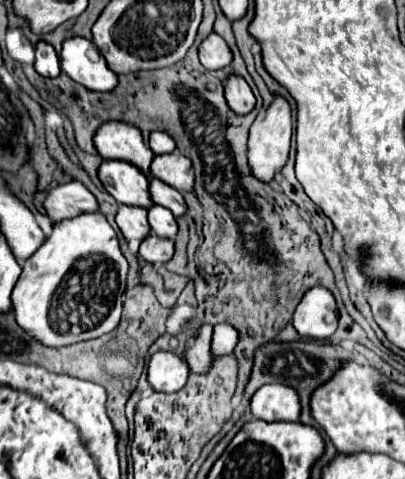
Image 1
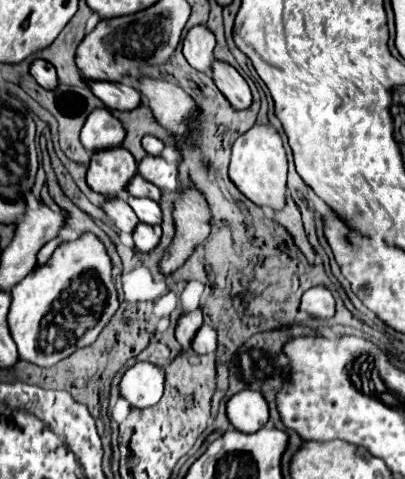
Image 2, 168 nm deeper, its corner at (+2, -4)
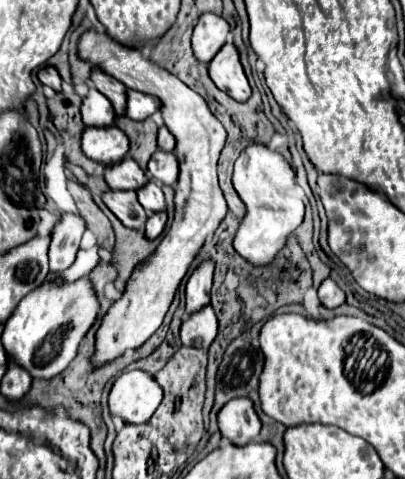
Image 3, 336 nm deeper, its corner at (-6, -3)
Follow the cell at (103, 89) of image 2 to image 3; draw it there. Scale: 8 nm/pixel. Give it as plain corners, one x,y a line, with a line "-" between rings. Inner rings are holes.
128,90
128,108
126,108
128,118
146,120
158,110
160,110
160,100
156,96
136,92
136,90

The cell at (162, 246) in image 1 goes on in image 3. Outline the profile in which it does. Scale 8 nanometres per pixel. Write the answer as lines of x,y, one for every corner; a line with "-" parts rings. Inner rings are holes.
162,210
160,214
152,214
152,216
148,218
148,222
146,222
146,236
148,236
148,238
156,238
156,236
164,230
166,220
168,220
166,210

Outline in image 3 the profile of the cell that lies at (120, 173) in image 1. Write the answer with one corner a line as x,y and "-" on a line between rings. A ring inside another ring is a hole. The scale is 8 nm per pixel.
86,126
82,134
82,150
88,158
100,162
102,166
112,166
126,156
128,138
116,126

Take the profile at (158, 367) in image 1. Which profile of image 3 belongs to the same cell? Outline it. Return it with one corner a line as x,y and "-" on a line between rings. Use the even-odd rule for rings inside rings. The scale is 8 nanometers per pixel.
132,370
124,372
112,386
108,396
110,416
122,418
126,424
144,424
162,400
162,390
154,376

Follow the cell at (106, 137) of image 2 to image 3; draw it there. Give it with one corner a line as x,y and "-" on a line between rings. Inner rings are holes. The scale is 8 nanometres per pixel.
88,90
88,94
82,98
80,112
86,126
112,126
114,124
112,104
98,90

